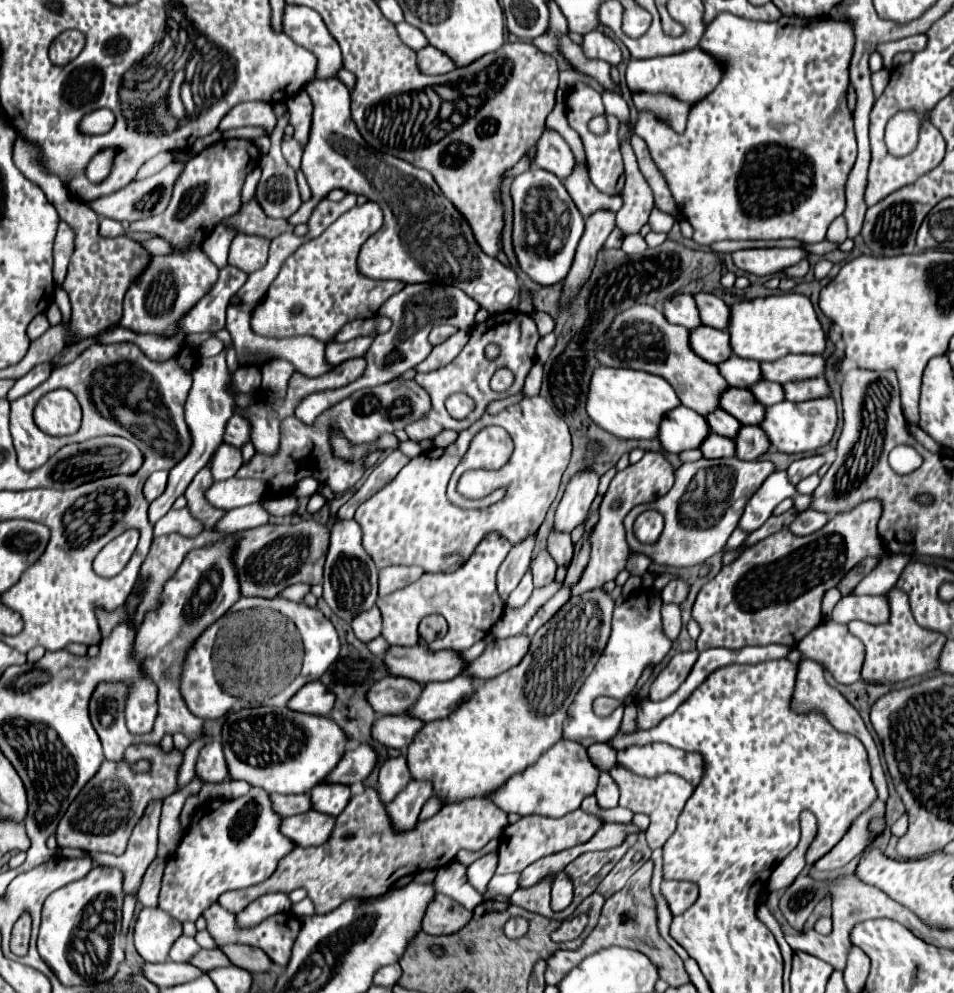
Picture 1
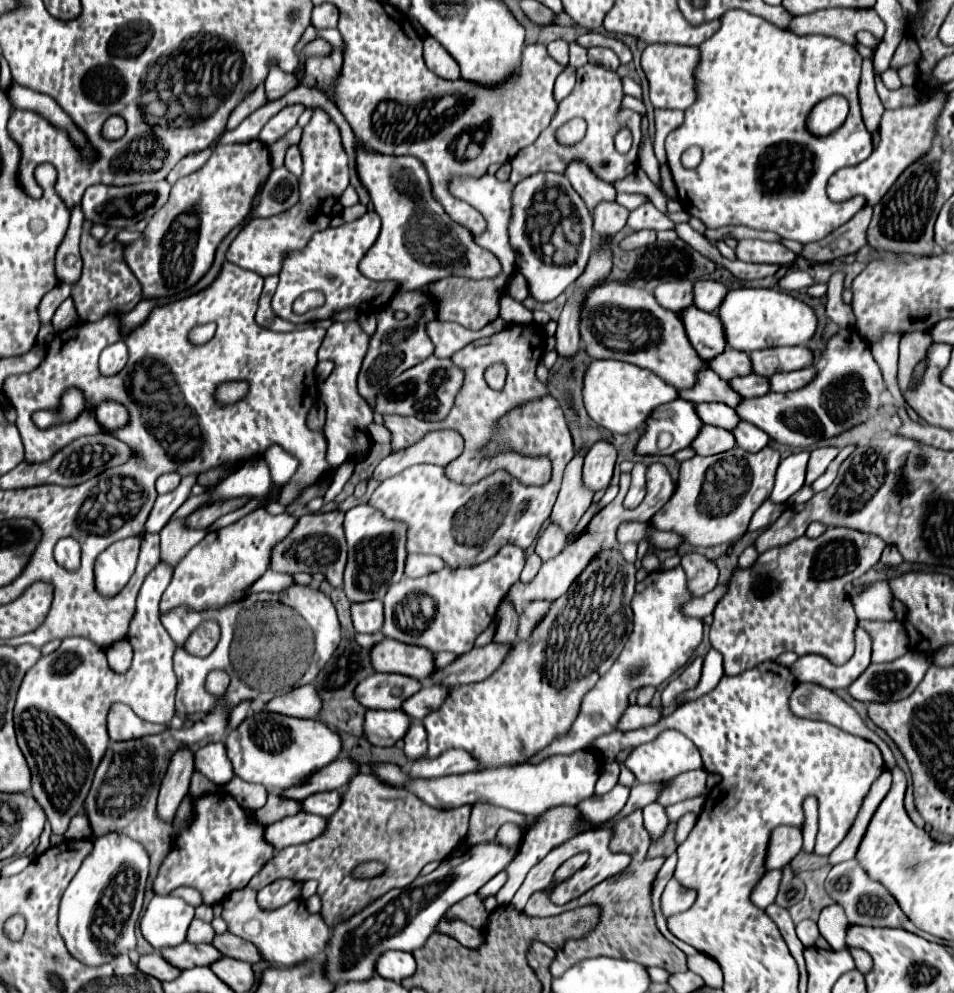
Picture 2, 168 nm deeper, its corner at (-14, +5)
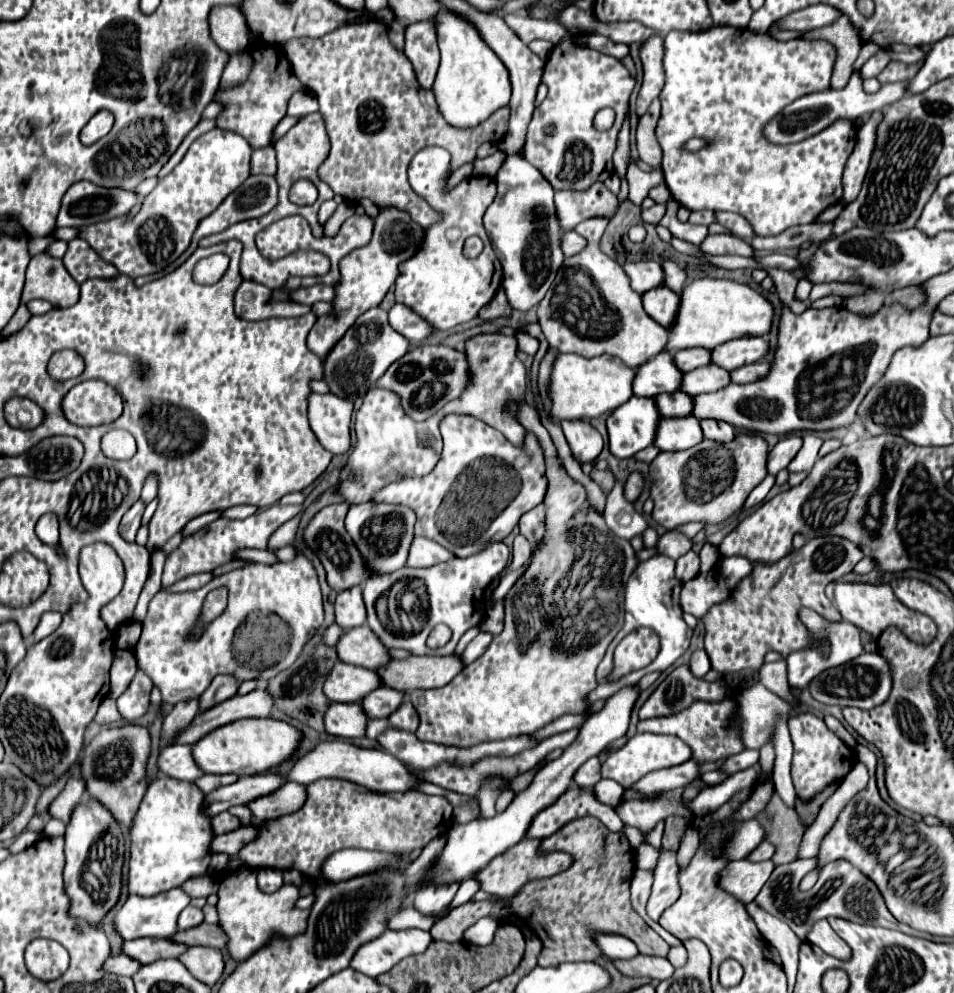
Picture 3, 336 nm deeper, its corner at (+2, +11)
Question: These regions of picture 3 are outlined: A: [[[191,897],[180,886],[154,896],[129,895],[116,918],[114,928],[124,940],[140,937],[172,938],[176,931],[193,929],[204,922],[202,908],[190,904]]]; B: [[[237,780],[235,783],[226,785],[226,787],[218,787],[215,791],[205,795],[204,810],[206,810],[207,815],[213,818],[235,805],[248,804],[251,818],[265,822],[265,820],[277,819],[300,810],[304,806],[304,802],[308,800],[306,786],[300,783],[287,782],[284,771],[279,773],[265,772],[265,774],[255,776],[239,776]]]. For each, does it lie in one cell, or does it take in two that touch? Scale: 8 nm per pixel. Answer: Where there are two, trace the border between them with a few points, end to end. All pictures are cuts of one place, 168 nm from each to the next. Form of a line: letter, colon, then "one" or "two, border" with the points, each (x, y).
A: two, border (188, 903), (177, 916), (176, 926), (179, 929)
B: two, border (287, 783), (282, 784), (273, 792), (258, 796), (247, 803)

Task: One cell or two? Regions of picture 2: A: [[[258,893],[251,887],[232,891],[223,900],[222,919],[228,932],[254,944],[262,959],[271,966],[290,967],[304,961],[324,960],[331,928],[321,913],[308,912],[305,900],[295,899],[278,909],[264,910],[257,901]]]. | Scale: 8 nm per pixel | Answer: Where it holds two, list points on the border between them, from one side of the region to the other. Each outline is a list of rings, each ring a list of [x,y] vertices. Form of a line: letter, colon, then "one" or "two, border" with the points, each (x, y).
A: one

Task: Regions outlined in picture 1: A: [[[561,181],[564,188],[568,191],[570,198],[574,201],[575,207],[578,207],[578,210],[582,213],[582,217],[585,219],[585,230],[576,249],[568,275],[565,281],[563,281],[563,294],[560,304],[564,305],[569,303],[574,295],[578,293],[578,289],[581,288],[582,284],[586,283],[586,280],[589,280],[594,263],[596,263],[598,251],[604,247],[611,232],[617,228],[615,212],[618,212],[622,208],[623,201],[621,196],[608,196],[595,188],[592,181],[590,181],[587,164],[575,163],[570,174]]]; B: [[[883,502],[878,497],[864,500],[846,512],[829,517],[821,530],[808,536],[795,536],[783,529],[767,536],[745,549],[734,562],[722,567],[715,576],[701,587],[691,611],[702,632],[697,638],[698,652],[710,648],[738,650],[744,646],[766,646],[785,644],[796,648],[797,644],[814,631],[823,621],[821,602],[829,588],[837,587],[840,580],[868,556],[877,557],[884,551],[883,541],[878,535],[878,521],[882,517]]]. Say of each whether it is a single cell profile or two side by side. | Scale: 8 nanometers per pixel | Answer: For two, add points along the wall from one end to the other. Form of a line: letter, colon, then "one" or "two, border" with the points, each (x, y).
A: two, border (614, 212), (609, 208), (601, 208), (584, 218)
B: one

